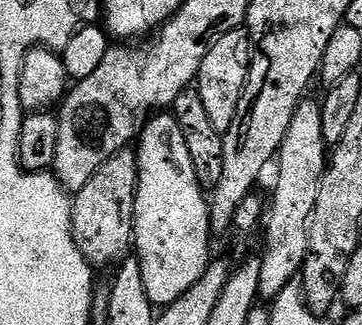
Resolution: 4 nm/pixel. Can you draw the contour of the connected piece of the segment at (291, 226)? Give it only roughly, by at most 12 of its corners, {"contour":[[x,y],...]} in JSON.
{"contour":[[305,97],[276,158],[259,294],[303,269],[330,150]]}

